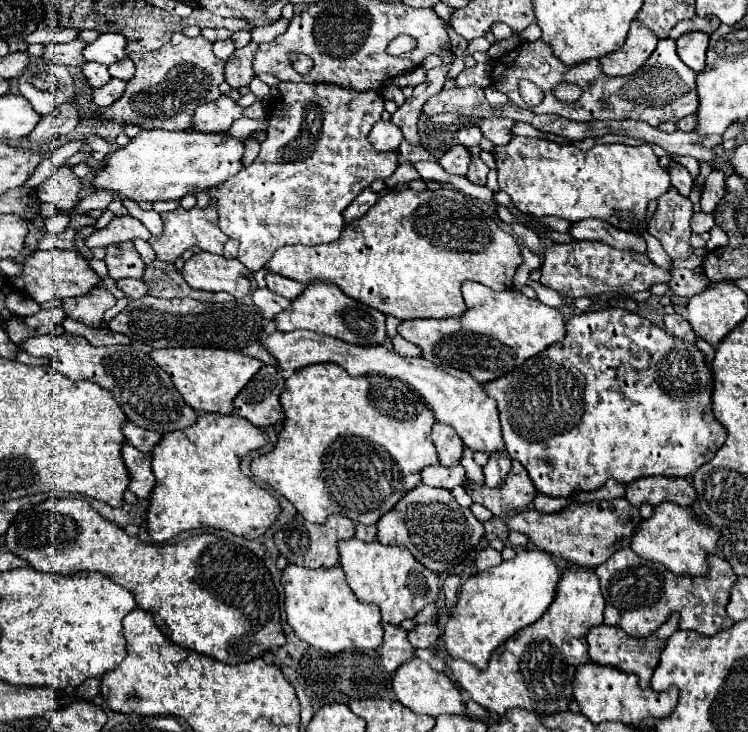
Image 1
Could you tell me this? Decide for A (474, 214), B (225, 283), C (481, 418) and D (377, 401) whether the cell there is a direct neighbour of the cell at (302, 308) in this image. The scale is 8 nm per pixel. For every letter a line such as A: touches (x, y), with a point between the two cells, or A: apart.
A: touches (348, 295)
B: apart
C: touches (333, 337)
D: apart

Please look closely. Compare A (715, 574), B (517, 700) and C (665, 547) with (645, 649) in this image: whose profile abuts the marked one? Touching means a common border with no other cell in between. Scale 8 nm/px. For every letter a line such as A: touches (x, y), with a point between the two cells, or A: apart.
A: touches (651, 632)
B: touches (587, 632)
C: apart

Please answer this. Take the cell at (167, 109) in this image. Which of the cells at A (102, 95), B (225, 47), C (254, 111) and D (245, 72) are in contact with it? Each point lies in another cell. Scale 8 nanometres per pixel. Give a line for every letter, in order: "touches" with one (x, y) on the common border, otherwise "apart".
A: touches (114, 101)
B: touches (215, 55)
C: touches (200, 105)
D: touches (224, 70)

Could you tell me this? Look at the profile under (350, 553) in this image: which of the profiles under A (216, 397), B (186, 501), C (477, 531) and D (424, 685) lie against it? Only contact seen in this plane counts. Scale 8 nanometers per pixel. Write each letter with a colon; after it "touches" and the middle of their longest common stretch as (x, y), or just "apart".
A: apart
B: apart
C: touches (411, 553)
D: apart

